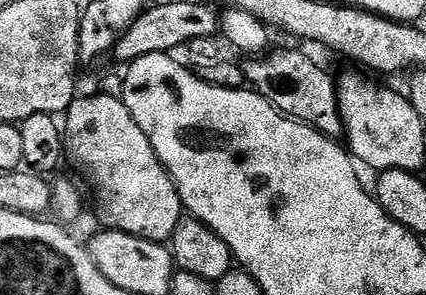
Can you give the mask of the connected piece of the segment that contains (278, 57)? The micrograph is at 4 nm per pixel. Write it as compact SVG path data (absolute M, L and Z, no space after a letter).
M273 52L261 58L250 58L245 61L247 85L253 91L259 92L283 116L308 124L325 136L341 137L344 129L342 115L338 112L335 77L330 77L316 61L309 60L302 52Z

